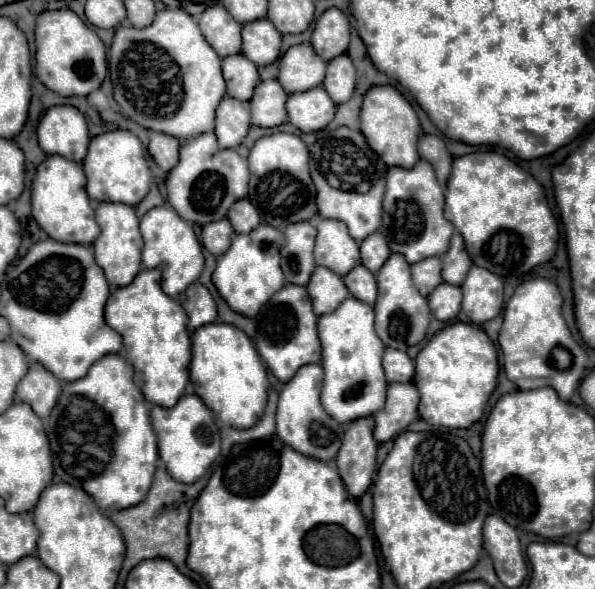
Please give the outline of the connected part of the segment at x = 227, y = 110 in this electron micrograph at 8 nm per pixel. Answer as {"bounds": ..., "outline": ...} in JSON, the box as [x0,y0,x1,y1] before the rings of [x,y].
{"bounds":[215,96,251,148],"outline":[[[225,96],[219,106],[217,106],[217,116],[215,116],[215,136],[219,142],[219,148],[235,148],[243,142],[243,138],[249,132],[251,126],[251,116],[249,116],[249,106]]]}

